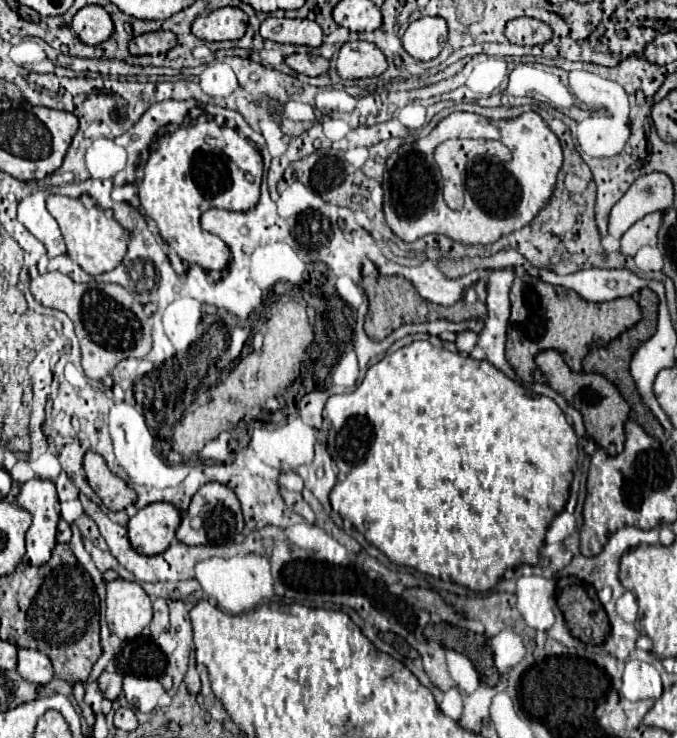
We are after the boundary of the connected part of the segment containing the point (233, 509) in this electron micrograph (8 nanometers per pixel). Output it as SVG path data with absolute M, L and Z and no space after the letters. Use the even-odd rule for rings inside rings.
M210 482L192 496L188 510L182 514L182 522L180 522L180 528L176 530L176 538L186 546L196 546L196 544L218 546L218 544L232 542L234 536L238 536L242 532L242 528L244 528L242 510L240 510L240 502L236 500L234 492L230 488L224 488L224 484ZM194 516L198 516L202 520L202 526L198 530L192 528L192 524L190 524L190 520Z

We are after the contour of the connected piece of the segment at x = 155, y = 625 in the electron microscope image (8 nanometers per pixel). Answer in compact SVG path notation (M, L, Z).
M158 598L154 600L154 618L150 622L150 634L152 638L158 638L164 630L168 630L168 606L164 598Z

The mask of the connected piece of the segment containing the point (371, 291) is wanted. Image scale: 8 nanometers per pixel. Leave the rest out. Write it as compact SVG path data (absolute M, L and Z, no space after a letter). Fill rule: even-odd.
M381 275L376 278L364 277L362 287L369 302L368 316L366 316L364 321L364 330L374 342L384 340L403 324L423 323L425 321L435 321L439 318L454 322L459 319L466 320L466 316L468 316L464 302L458 301L456 306L447 308L431 303L418 294L411 282L398 275L389 276L387 279Z

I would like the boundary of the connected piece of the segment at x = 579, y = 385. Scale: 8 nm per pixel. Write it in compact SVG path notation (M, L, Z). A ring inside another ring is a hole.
M544 350L536 356L536 364L542 370L542 374L546 376L548 384L560 392L560 396L564 396L568 400L568 404L572 404L576 410L580 410L580 414L584 416L584 426L588 436L610 456L616 456L624 450L624 422L628 420L628 412L630 406L626 404L626 400L620 396L620 392L616 390L616 386L612 382L608 382L604 376L600 374L576 374L572 372L566 362L562 360L560 352L556 350Z

